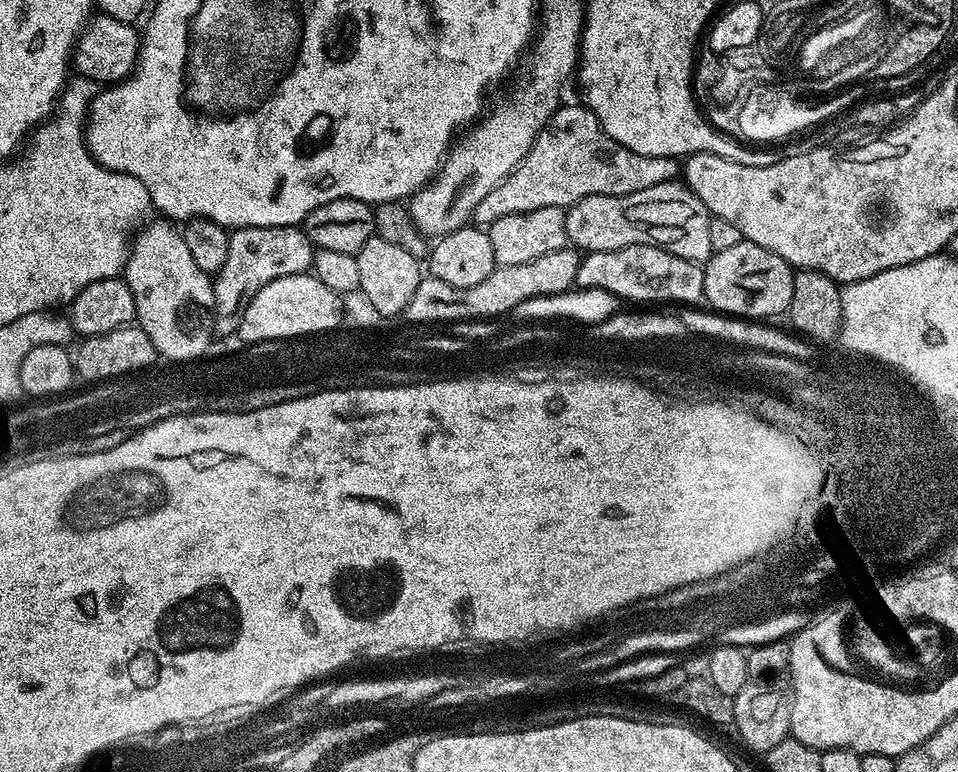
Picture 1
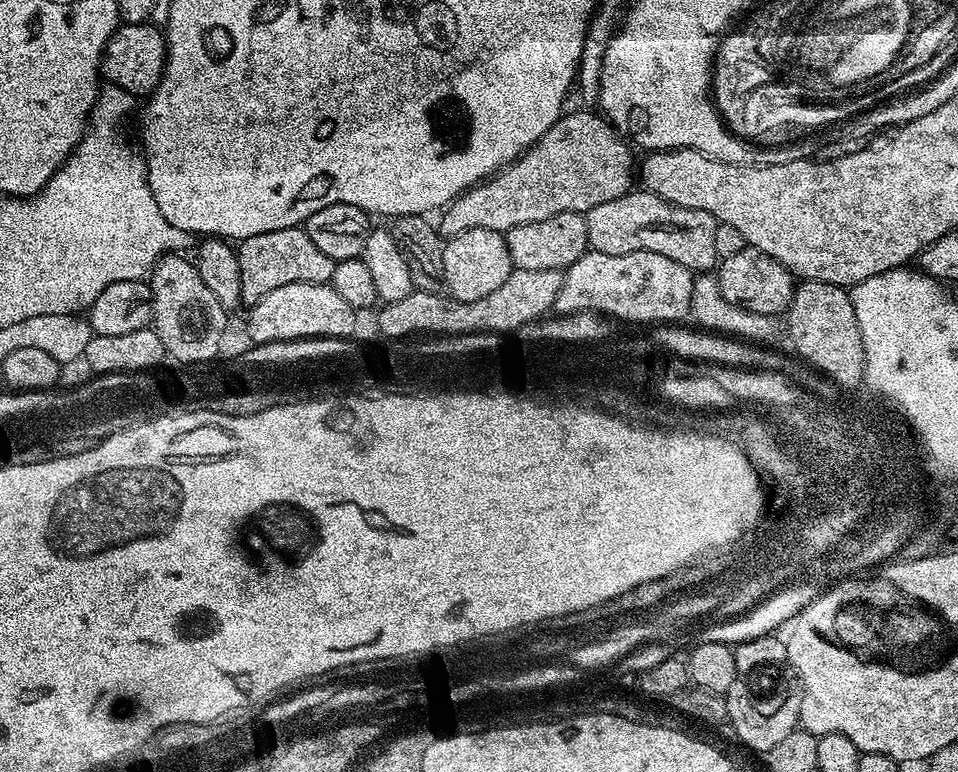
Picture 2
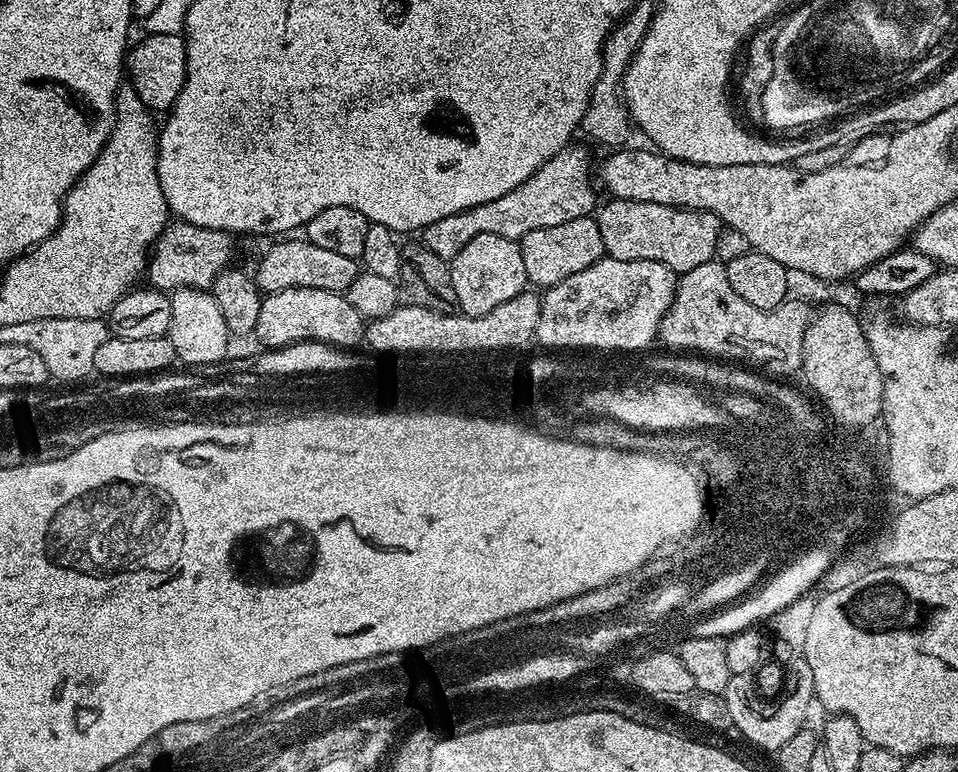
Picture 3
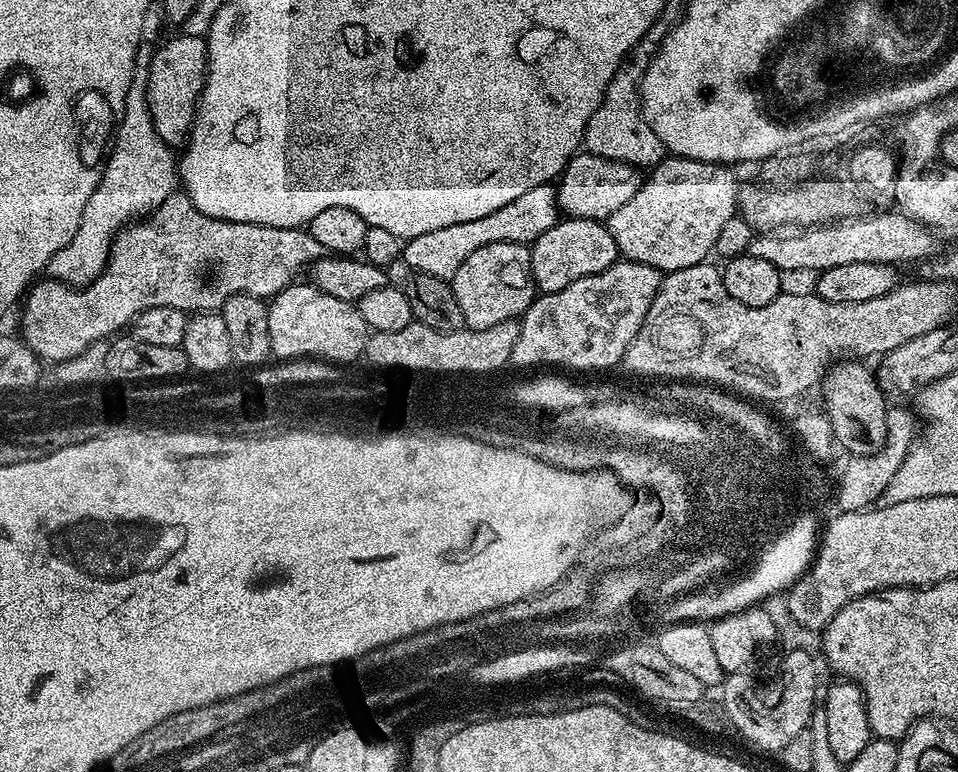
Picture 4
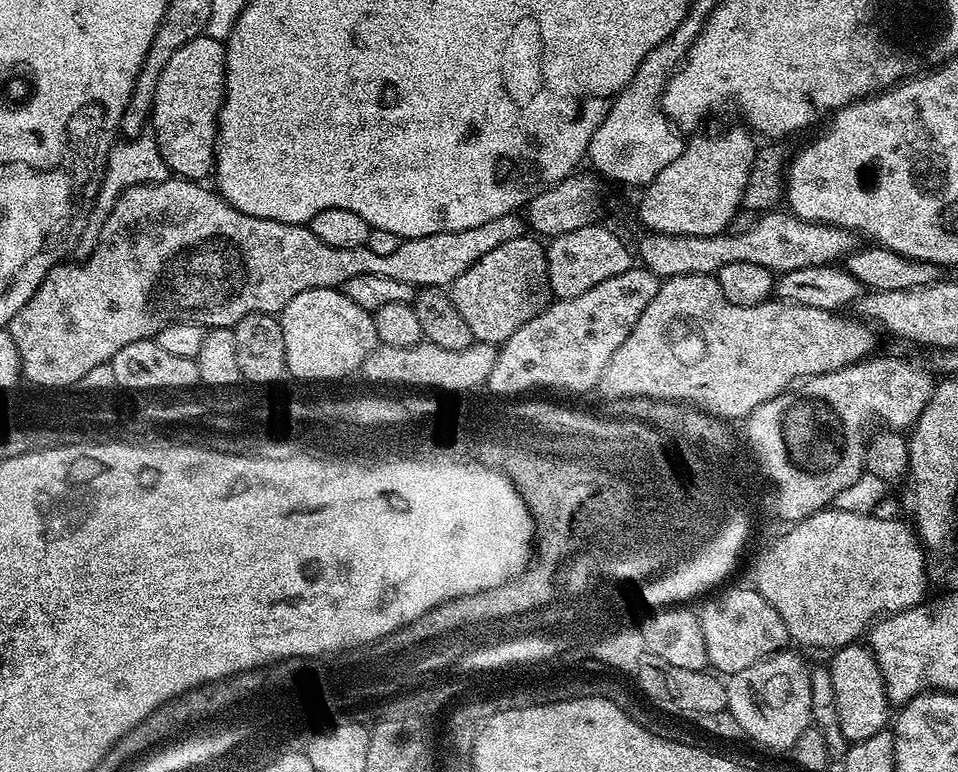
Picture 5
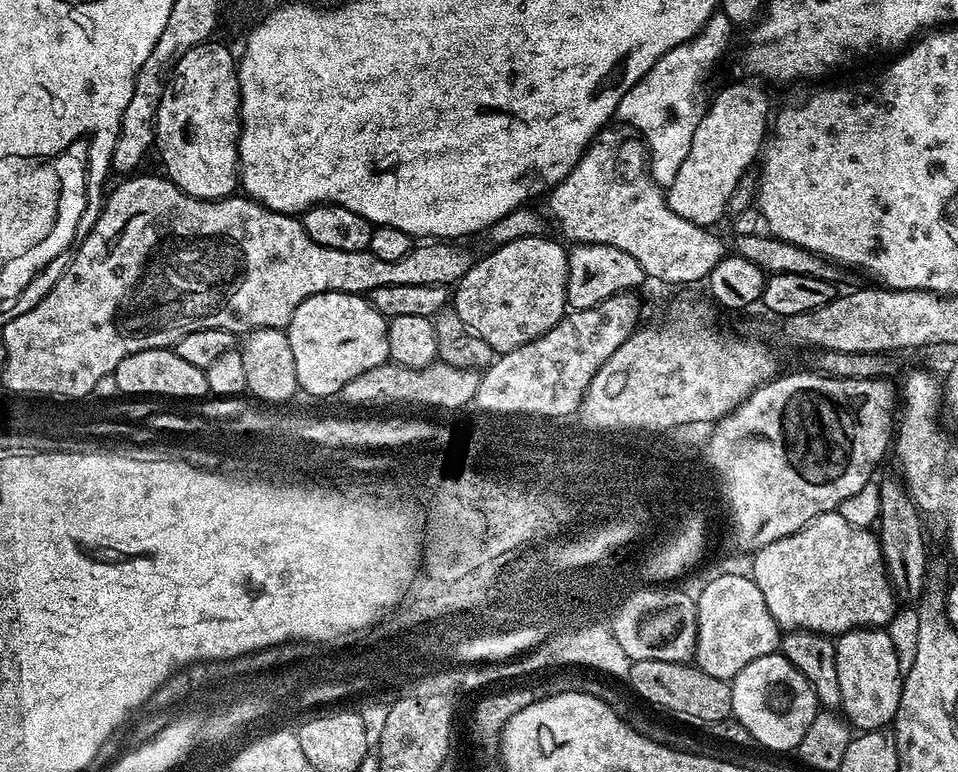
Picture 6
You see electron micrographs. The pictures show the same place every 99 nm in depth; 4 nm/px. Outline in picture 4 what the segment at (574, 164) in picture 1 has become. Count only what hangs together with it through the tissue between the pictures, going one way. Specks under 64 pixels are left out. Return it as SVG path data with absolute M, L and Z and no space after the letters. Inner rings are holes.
M552 184L534 186L534 190L526 190L526 194L514 198L514 202L506 202L502 210L494 210L494 214L486 214L486 218L478 218L474 222L458 222L454 226L442 226L442 230L429 230L426 234L418 234L403 245L402 260L412 267L413 273L421 272L430 274L434 278L451 281L452 276L458 274L458 266L462 266L462 262L466 262L466 258L470 258L474 250L482 250L482 246L490 246L494 242L514 242L530 246L542 234L546 234L546 230L550 230L550 226L554 226L561 216L560 205L556 203L555 187Z

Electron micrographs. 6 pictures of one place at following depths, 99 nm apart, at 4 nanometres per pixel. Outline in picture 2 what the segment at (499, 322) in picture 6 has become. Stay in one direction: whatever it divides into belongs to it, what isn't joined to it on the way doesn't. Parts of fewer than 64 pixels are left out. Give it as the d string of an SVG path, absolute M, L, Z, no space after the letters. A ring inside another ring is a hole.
M466 230L466 234L449 236L444 240L442 250L442 283L445 284L447 295L454 300L462 302L478 302L478 298L486 298L486 294L498 290L506 278L514 271L510 250L508 249L508 238L505 233L495 232L494 230Z

